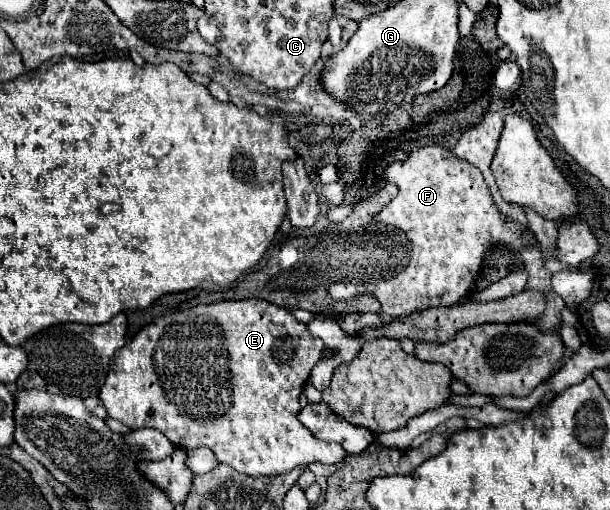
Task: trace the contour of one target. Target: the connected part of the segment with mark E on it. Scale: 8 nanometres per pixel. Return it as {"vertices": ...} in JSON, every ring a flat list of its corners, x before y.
{"vertices":[[241,299,241,301,217,301,211,305,197,305,195,309,185,309,179,313,171,313,167,317,159,317,155,319,151,325,147,325,145,329,141,329,131,343,127,343,125,347,121,347,115,357,111,359,111,369,107,373,105,385,99,393,101,403,105,405,109,417,119,419,123,425,131,427,131,429,143,429,143,427,153,427,159,429,173,445,183,447,183,449,195,449,195,447,207,447,215,453,215,459,219,463,225,463,229,467,235,467,239,473,243,475,253,475,253,477,261,477,261,475,281,475,287,473,299,465,309,465,309,463,341,463,343,455,347,455,347,451,343,451,343,447,339,443,327,443,321,439,315,439,311,435,311,431,299,423,297,413,301,409,299,405,299,395,301,395,301,387,303,383,309,379,311,369,315,367,315,363,321,357,321,349,323,349,323,341,311,337,311,333,307,331,307,325,293,319,291,313,283,307,277,307,273,303,267,303,263,299]]}

